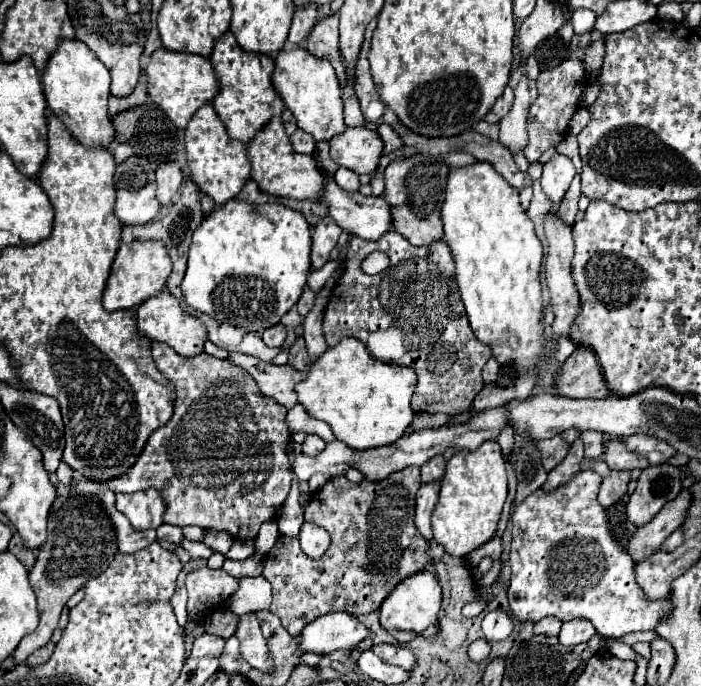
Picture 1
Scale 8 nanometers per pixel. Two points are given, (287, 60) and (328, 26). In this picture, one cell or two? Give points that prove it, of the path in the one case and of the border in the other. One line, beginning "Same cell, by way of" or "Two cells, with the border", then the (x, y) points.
Two cells, with the border (305, 46), (312, 55), (315, 55), (318, 59), (327, 59), (332, 64), (345, 92)

